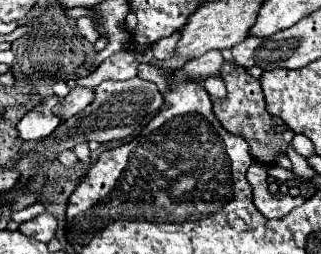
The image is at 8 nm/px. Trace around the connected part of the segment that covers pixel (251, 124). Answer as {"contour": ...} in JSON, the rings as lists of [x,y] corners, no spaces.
{"contour":[[[227,61],[223,63],[223,81],[227,85],[227,97],[225,99],[215,99],[213,97],[213,113],[215,117],[221,121],[221,125],[231,131],[233,135],[241,135],[247,139],[249,143],[249,153],[253,155],[255,161],[263,163],[263,165],[273,165],[275,155],[279,153],[287,153],[287,141],[283,139],[283,135],[277,135],[273,131],[275,123],[271,119],[271,115],[265,109],[265,97],[261,91],[261,83],[257,79],[253,79],[251,75],[245,73],[243,67],[233,67]]]}

